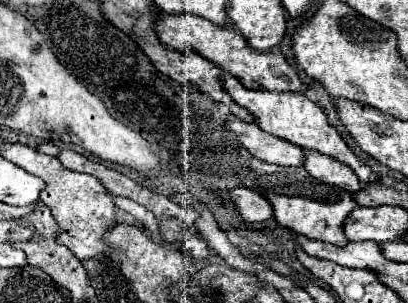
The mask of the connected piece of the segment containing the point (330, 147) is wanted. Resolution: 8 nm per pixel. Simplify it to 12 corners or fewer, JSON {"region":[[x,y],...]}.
{"region":[[223,86],[263,132],[347,164],[361,182],[379,176],[349,150],[323,110],[299,92]]}

